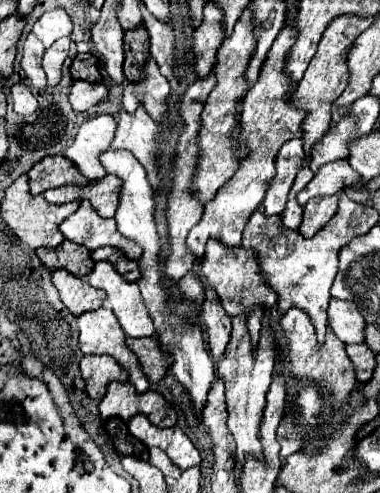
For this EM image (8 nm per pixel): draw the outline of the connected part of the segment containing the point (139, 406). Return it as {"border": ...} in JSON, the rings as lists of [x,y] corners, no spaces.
{"border":[[[114,381],[108,385],[108,393],[100,403],[102,419],[120,417],[128,421],[130,417],[146,413],[150,423],[154,421],[156,427],[174,427],[176,425],[176,411],[174,407],[154,389],[146,393],[136,393],[134,385]]]}

